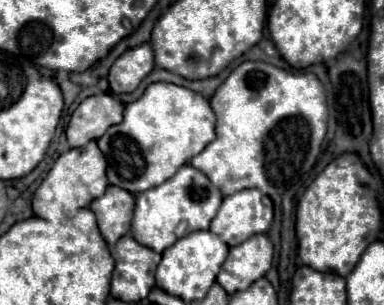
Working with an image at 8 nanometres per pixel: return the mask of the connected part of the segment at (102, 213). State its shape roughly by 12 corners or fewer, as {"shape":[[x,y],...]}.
{"shape":[[109,186],[91,202],[109,246],[129,232],[133,194]]}

